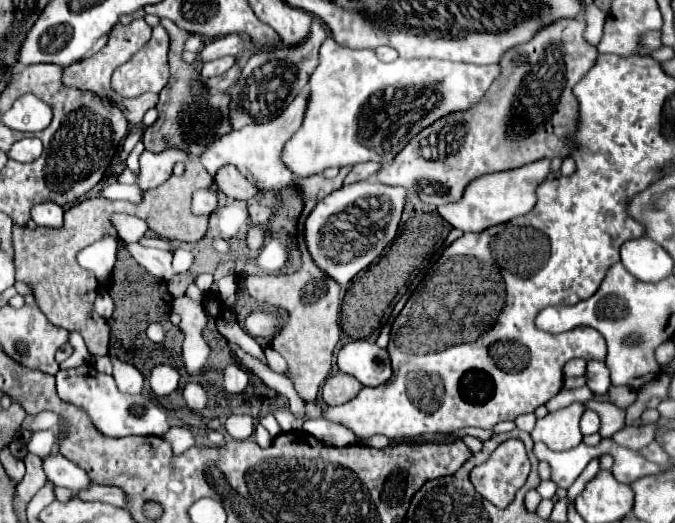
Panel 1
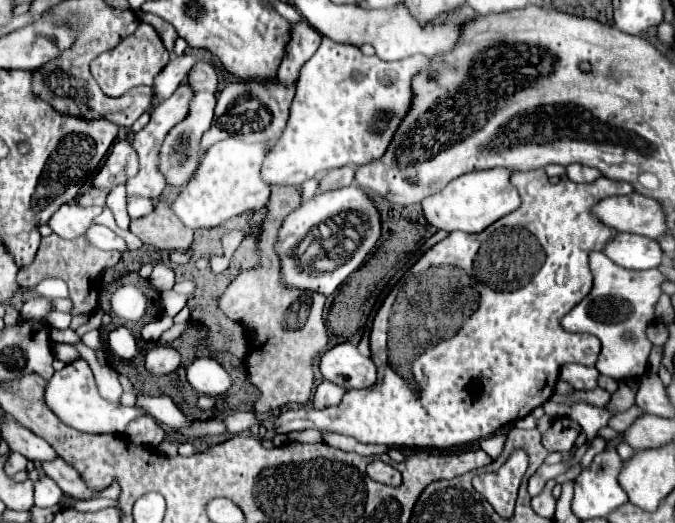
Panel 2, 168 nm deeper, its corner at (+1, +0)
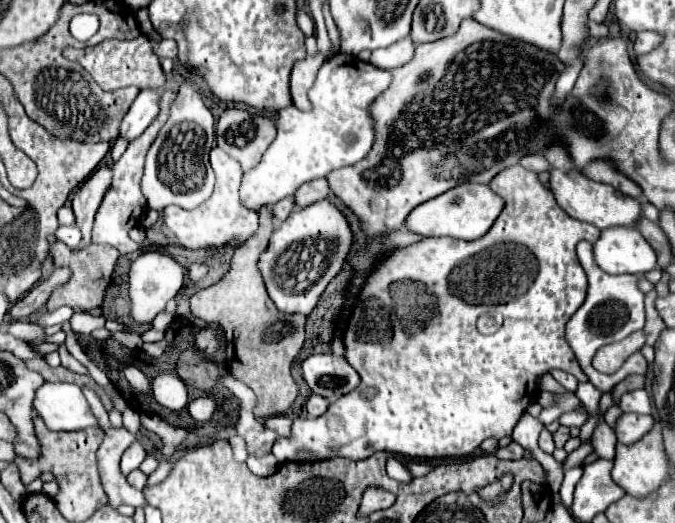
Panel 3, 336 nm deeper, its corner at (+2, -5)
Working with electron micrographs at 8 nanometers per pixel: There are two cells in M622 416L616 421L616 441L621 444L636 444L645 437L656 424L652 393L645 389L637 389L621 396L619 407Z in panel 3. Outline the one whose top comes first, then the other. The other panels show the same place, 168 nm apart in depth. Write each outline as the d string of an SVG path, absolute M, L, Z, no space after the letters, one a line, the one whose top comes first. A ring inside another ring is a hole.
M637 389L621 396L619 407L623 413L655 415L652 393L645 389Z
M623 413L616 421L616 441L621 444L636 444L645 437L656 424L655 415L642 415L635 413Z

